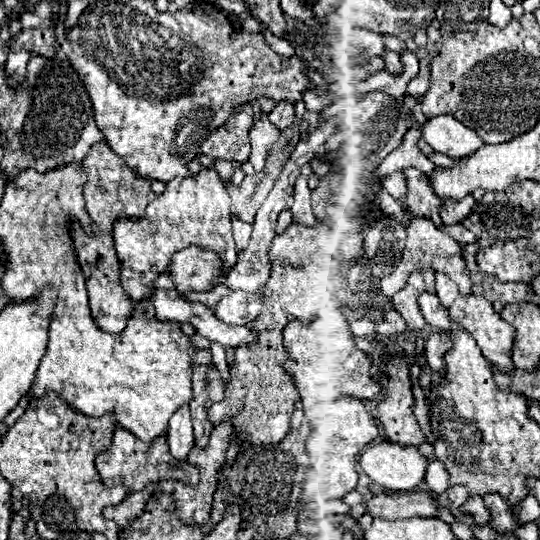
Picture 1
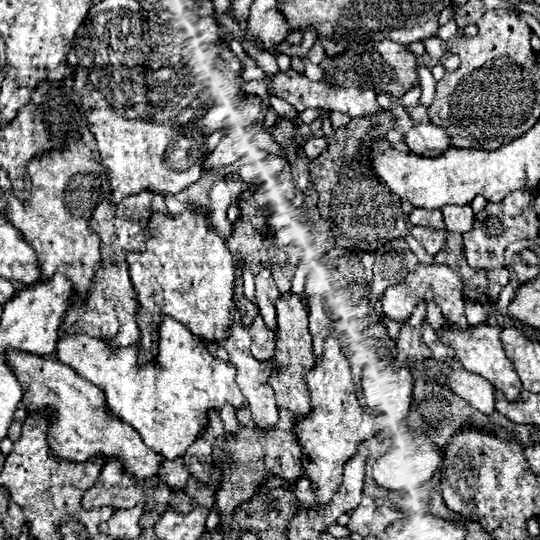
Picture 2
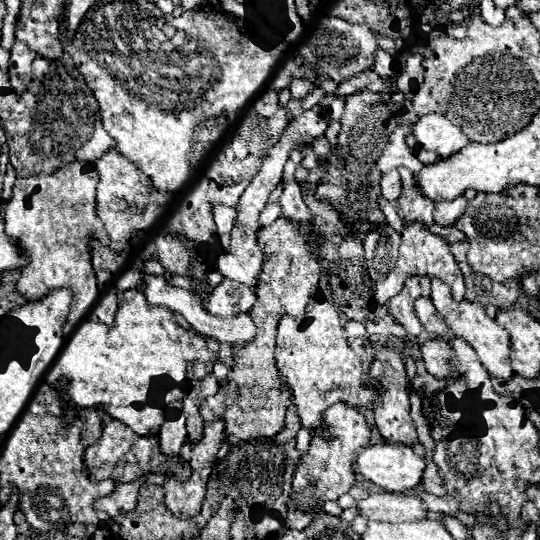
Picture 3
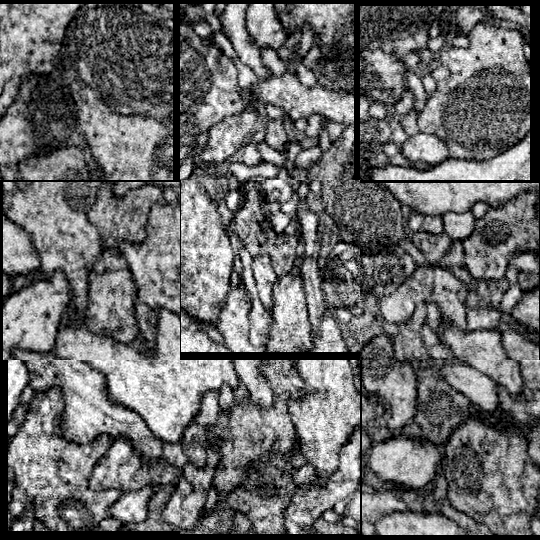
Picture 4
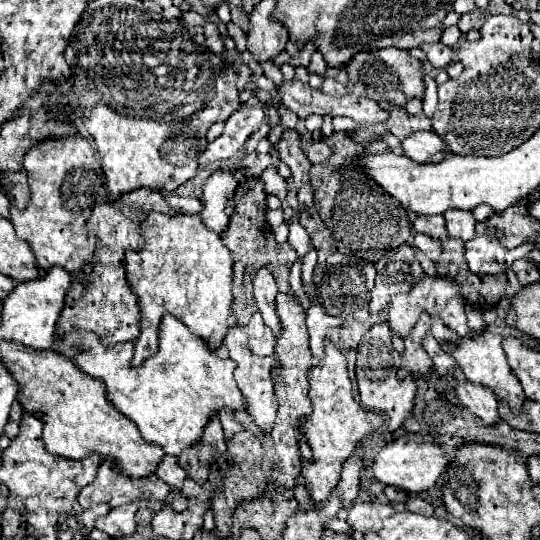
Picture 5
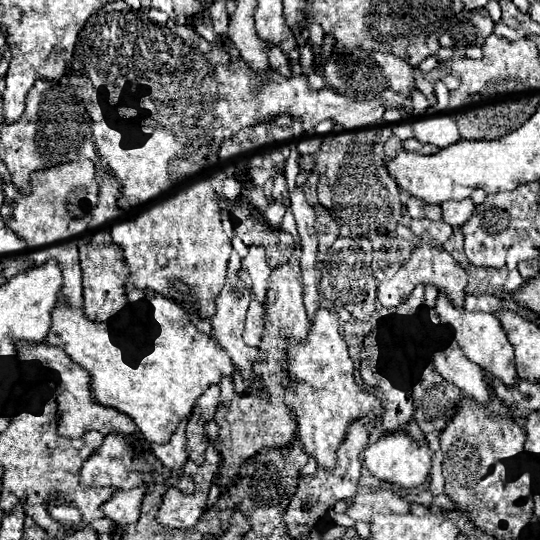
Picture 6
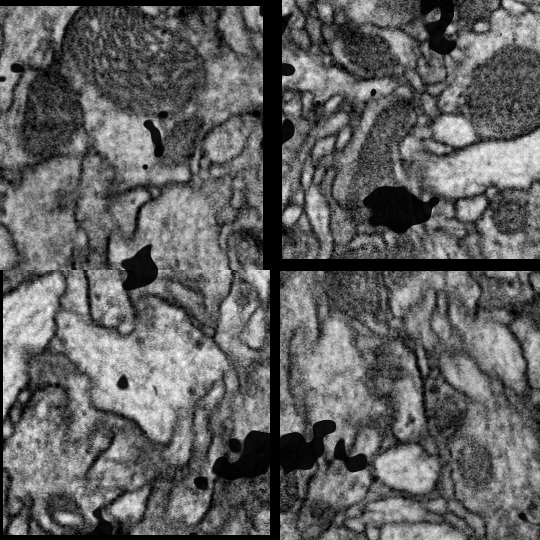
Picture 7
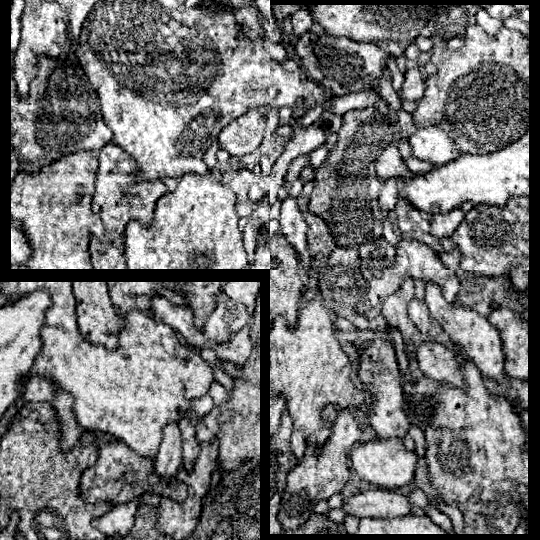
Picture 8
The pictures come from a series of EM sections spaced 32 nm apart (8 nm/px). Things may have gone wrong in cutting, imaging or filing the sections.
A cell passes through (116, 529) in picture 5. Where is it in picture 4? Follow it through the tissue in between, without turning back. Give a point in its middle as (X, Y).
(131, 507)

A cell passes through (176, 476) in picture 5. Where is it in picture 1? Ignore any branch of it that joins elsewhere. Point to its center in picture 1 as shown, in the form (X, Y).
(180, 430)

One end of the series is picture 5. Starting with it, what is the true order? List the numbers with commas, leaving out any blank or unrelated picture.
5, 2, 4, 6, 7, 8, 3, 1

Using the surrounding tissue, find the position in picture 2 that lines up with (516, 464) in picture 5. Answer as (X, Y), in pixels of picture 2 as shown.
(514, 458)

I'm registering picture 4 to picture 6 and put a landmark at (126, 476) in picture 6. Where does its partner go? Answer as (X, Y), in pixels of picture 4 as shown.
(135, 474)

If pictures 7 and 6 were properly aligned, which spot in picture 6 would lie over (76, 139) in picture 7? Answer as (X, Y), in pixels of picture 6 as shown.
(87, 148)

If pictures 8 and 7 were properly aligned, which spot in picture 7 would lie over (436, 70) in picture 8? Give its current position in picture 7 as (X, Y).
(460, 54)

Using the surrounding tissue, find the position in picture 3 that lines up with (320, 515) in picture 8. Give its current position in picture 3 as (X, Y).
(326, 517)

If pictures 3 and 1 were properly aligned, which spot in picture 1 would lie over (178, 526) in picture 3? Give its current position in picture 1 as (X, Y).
(185, 536)

